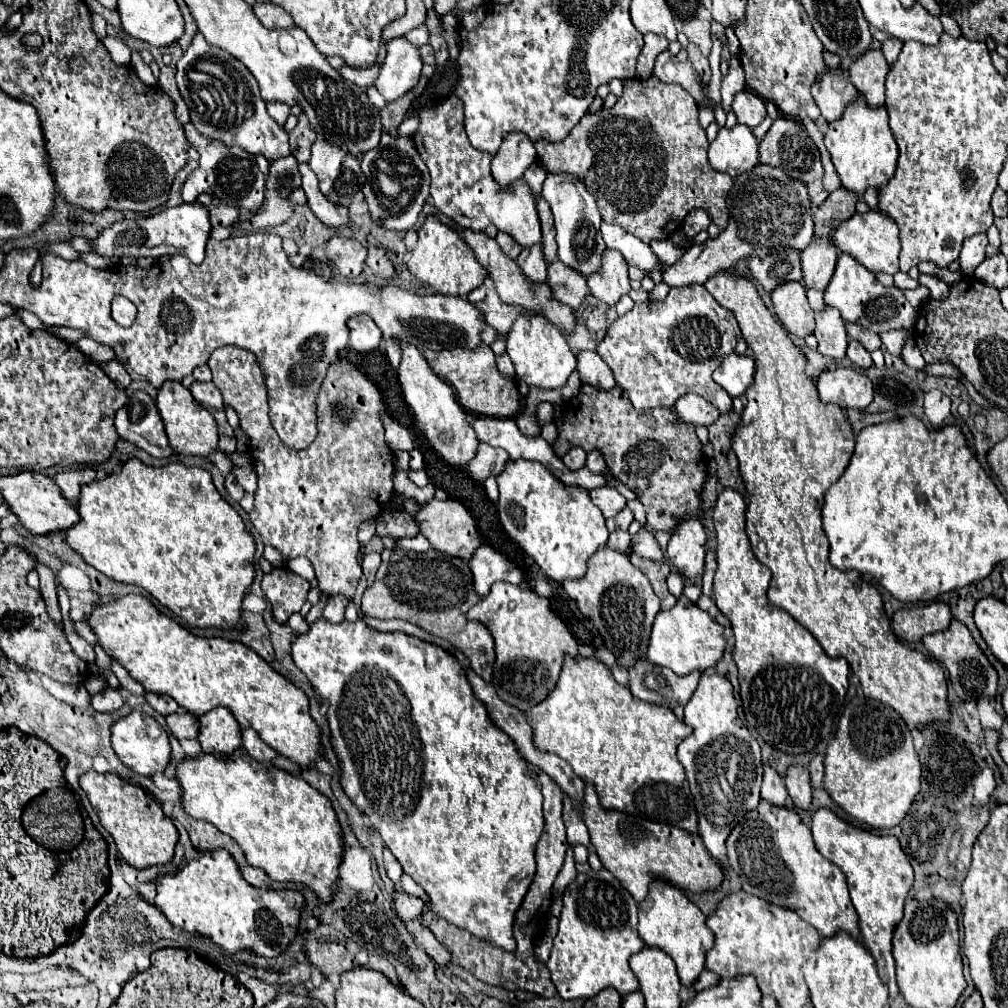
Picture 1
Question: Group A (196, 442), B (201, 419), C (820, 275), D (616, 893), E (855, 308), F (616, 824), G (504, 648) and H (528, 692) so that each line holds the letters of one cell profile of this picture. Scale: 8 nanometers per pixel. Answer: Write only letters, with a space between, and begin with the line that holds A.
A B
C
D
E
F
G H

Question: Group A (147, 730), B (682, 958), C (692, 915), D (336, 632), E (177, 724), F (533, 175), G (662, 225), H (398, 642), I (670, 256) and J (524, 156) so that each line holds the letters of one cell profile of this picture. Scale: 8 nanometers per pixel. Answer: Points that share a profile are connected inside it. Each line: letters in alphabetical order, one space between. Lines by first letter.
A
B C
D H
E
F
G
I
J

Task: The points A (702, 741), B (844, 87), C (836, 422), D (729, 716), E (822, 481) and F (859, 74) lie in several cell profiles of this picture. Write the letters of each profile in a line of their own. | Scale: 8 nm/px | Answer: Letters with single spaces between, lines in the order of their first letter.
A D
B
C E
F

